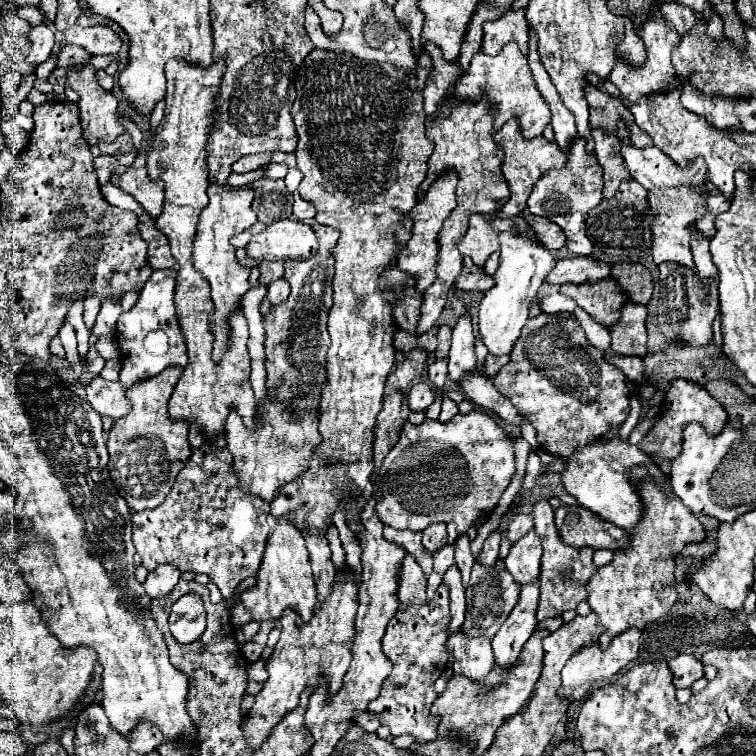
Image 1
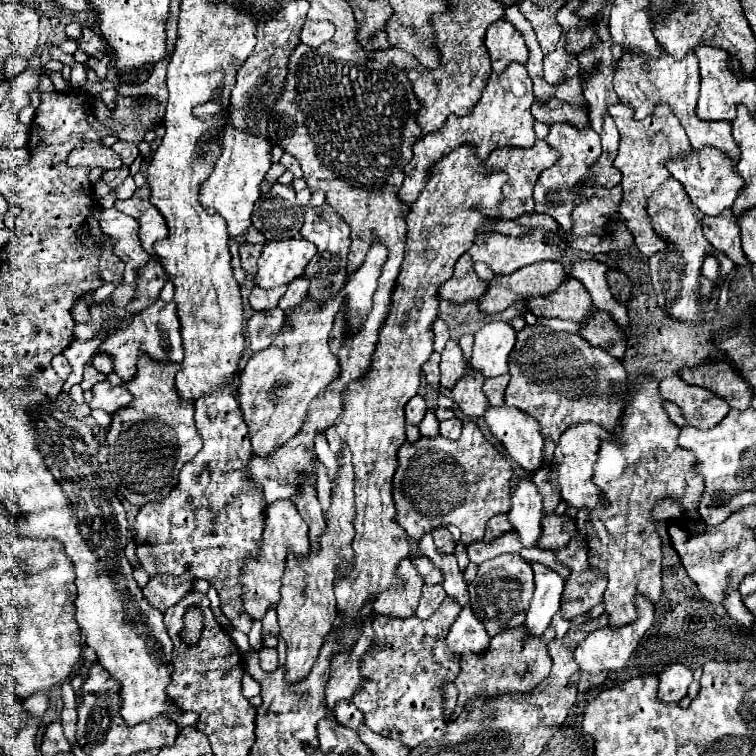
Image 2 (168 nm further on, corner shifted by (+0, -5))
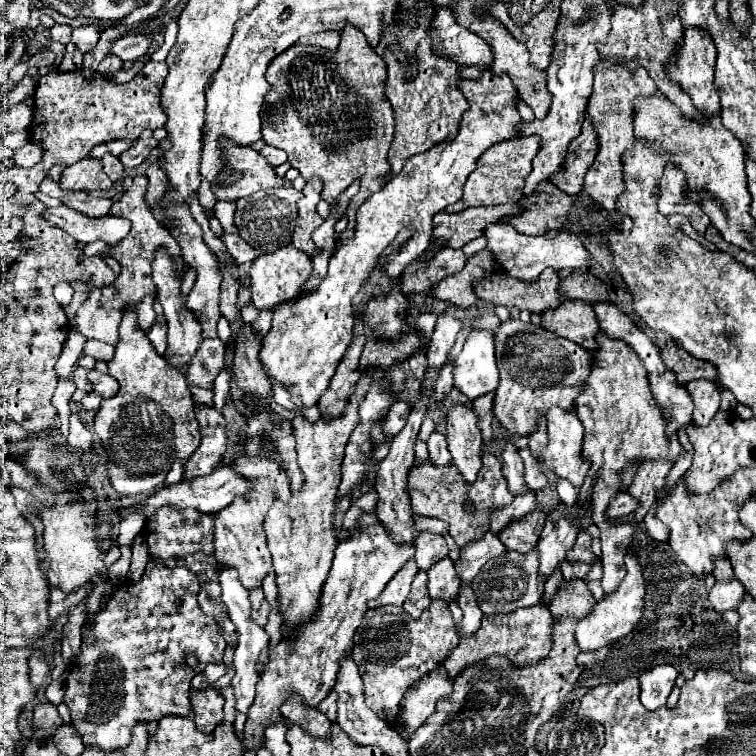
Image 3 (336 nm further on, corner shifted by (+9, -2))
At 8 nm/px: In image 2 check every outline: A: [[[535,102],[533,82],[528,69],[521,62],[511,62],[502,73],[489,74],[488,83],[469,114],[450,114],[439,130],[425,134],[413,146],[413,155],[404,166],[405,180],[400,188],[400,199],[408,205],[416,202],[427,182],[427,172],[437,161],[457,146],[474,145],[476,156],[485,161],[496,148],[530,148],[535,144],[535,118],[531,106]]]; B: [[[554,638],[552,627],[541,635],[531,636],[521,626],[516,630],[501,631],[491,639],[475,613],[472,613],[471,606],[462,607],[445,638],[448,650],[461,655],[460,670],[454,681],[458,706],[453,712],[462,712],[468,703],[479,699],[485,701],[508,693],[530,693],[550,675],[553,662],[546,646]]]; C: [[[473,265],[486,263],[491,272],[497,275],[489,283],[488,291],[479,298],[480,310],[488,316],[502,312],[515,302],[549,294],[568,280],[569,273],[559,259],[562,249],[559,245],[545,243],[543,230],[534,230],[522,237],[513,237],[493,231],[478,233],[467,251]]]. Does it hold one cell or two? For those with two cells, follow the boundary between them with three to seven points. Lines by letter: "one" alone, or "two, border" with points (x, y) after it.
A: one
B: two, border (491, 639), (487, 648), (481, 652), (464, 650), (460, 654)
C: two, border (558, 261), (554, 259), (536, 261), (523, 265), (510, 273), (497, 275)

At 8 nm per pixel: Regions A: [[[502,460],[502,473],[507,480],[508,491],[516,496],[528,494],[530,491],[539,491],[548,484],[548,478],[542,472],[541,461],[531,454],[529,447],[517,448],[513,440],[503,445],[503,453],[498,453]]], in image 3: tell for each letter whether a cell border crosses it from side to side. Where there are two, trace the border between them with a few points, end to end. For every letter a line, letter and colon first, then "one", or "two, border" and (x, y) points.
A: two, border (518, 448), (518, 455), (523, 462), (523, 479), (530, 490)

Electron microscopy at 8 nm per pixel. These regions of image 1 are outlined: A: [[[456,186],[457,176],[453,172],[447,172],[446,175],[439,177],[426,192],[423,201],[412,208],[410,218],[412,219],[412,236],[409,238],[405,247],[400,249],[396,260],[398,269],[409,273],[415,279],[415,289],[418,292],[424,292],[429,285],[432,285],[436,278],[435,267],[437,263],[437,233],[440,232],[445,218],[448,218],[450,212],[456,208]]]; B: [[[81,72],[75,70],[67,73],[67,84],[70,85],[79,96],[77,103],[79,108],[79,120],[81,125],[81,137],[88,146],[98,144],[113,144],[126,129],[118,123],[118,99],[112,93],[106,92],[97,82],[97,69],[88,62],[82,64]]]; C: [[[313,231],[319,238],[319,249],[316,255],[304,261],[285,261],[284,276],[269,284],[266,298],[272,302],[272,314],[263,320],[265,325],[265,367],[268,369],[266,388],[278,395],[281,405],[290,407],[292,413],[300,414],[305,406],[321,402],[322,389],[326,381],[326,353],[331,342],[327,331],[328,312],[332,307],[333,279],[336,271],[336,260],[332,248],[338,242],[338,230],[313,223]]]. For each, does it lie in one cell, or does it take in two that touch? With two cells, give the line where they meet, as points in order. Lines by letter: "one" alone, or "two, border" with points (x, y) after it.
A: one
B: one
C: two, border (283, 277), (290, 286), (289, 294), (283, 302), (273, 306)

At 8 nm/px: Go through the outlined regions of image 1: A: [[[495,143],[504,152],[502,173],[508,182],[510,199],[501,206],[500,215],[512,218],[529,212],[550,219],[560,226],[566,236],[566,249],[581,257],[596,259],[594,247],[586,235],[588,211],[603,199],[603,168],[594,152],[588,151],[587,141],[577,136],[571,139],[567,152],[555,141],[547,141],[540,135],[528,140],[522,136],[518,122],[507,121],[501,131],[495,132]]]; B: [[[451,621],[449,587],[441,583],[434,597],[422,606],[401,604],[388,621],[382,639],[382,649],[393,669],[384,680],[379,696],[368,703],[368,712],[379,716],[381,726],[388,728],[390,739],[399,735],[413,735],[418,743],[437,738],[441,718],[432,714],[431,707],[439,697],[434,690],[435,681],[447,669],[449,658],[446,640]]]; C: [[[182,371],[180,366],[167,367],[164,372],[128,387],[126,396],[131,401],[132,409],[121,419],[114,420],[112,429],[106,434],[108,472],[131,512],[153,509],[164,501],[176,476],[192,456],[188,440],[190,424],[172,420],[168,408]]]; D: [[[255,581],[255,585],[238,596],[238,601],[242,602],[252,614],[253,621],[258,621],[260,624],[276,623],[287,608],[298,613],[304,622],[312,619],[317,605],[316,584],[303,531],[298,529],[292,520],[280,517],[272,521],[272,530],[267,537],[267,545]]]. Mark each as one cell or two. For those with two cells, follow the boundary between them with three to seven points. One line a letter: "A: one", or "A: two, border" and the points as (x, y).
A: two, border (567, 152), (562, 165), (549, 168), (533, 184), (526, 200), (526, 210)
B: one
C: one
D: one

